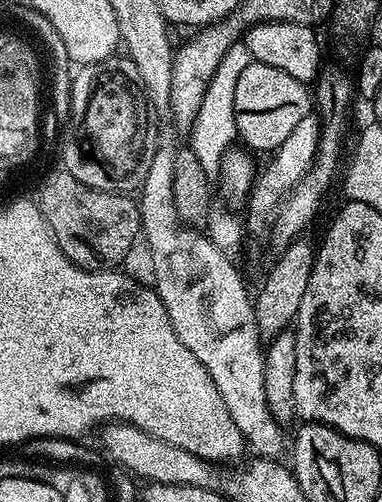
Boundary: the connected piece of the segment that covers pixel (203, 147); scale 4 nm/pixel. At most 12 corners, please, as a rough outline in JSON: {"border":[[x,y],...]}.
{"border":[[242,42],[219,60],[189,129],[209,174],[237,140],[233,93],[253,63]]}

